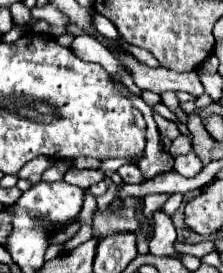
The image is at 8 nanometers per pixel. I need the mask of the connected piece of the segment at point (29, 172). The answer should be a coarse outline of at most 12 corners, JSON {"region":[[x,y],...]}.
{"region":[[38,156],[22,166],[18,178],[32,184],[52,166],[52,158]]}

